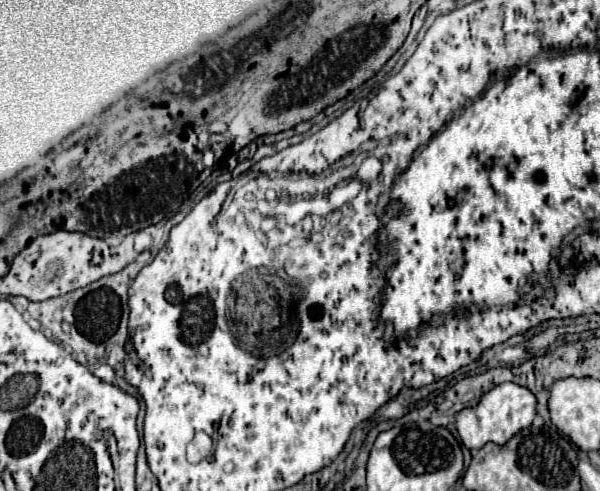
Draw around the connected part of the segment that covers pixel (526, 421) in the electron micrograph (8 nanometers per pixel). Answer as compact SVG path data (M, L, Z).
M500 383L486 391L480 401L472 407L464 407L456 413L456 429L462 443L468 449L480 449L484 443L492 441L504 445L514 433L532 425L536 415L536 397L522 385L516 383Z

